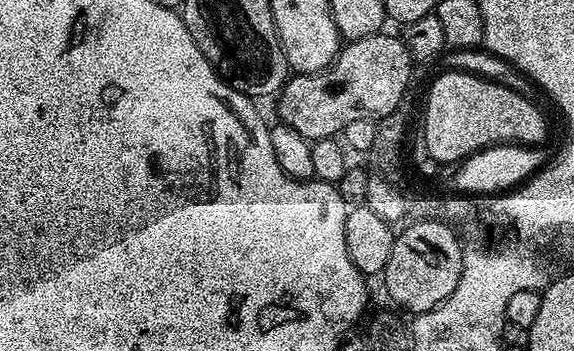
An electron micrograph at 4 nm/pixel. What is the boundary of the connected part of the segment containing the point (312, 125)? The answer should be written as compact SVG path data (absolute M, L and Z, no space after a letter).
M380 32L347 42L335 61L320 74L288 77L277 95L278 121L301 132L301 136L308 140L314 140L342 135L344 128L353 124L353 120L378 120L396 113L411 82L413 59L402 37L395 35L394 38L387 33Z

